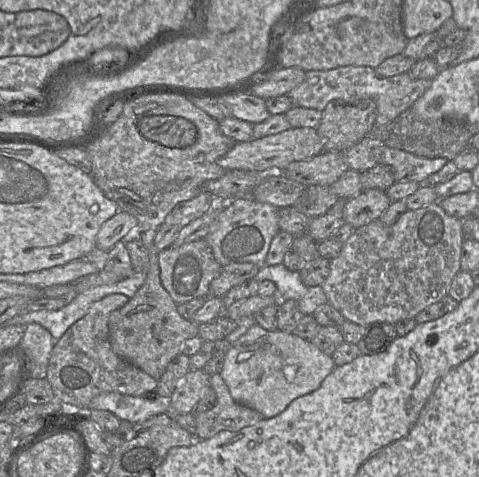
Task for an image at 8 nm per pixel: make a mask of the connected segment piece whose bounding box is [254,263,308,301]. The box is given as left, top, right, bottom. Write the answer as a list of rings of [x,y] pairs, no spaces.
[[[283,263],[264,265],[254,278],[258,281],[270,280],[277,287],[277,295],[281,300],[299,301],[307,293],[308,287],[303,284],[300,273],[288,270]]]

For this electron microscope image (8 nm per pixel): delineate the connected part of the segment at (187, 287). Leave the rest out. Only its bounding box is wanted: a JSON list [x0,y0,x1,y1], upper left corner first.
[158,239,222,304]

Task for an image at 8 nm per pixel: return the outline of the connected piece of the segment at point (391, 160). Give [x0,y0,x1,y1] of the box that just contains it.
[380,146,447,184]

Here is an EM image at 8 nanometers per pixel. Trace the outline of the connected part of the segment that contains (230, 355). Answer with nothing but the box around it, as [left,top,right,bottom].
[220,323,334,419]

